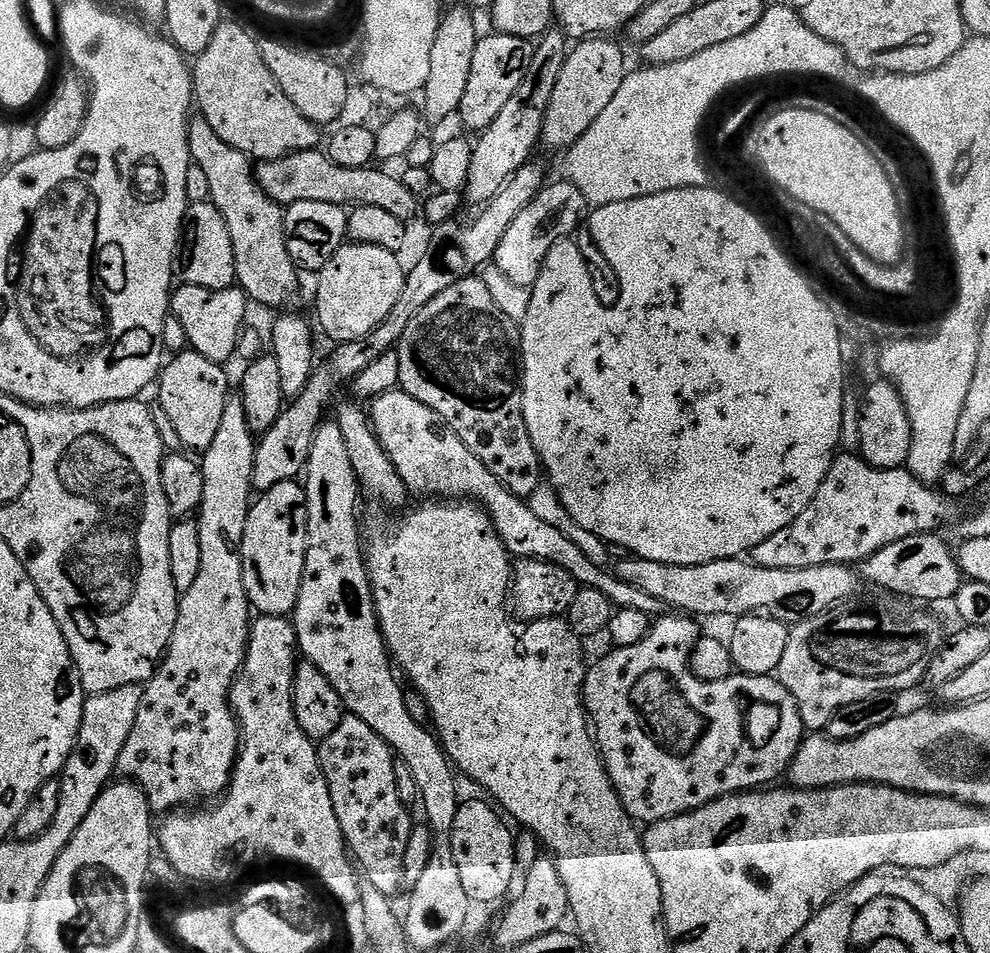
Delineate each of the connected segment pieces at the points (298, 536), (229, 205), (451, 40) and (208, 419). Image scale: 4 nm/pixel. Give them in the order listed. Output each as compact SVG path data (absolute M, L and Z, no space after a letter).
M296 480L278 482L278 486L263 493L259 499L249 507L246 530L242 538L242 574L246 582L246 594L249 604L259 615L287 617L296 609L298 594L302 586L302 570L306 566L308 519L306 518L304 485Z
M196 114L189 119L188 137L192 162L202 166L207 175L210 203L220 211L226 222L226 230L230 230L236 284L240 291L253 305L265 304L268 308L280 308L276 310L287 309L291 305L288 303L300 292L301 273L286 246L285 209L275 204L262 190L249 156L234 150L234 146L226 146L226 142L214 134L214 126L210 126L204 116Z
M465 6L456 8L453 12L445 11L440 17L438 34L434 38L434 47L430 50L430 78L426 78L426 86L422 90L422 112L432 120L455 117L460 111L462 94L466 94L466 82L470 82L470 65L474 63L474 50L478 39L476 20L472 15L473 9Z
M185 350L175 353L163 365L158 377L158 404L162 410L166 410L166 415L170 418L174 431L178 433L178 438L182 438L185 449L193 453L205 452L210 442L214 442L215 436L218 435L218 426L222 422L222 413L226 410L230 395L228 376L224 371L221 365L215 364L210 358Z

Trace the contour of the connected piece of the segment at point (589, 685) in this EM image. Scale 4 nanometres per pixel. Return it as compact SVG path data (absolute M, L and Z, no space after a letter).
M665 614L659 617L659 619L657 619L655 623L653 623L651 627L649 627L646 638L642 638L642 642L638 642L634 646L626 646L625 648L613 647L611 649L612 653L610 653L609 656L602 657L601 660L593 666L593 668L591 665L591 667L587 669L586 675L584 677L582 699L590 721L591 731L594 733L596 747L600 749L600 759L604 762L604 768L606 771L608 771L608 777L610 778L610 782L614 786L614 790L618 794L618 798L622 802L622 806L627 810L629 816L632 817L633 821L639 822L641 825L644 826L657 824L658 821L665 820L666 818L670 818L671 816L681 816L683 812L693 812L693 810L695 810L696 808L706 806L710 802L714 802L715 800L717 800L718 798L722 798L723 796L734 796L738 792L751 792L753 790L759 789L761 786L771 785L773 782L776 782L771 782L771 780L776 780L779 778L779 776L781 779L781 777L783 777L785 773L787 773L790 762L792 761L792 759L794 758L794 754L796 753L797 746L802 743L806 735L806 729L804 727L804 723L802 722L802 714L798 714L798 702L790 694L790 690L786 690L786 686L782 686L780 684L779 679L773 678L772 676L746 676L743 674L733 674L728 676L722 682L706 682L705 680L699 680L699 678L692 673L692 665L690 663L692 659L692 651L694 650L696 641L699 640L702 635L702 629L700 629L699 626L696 624L699 623L697 623L697 621L693 619L693 617L687 614Z

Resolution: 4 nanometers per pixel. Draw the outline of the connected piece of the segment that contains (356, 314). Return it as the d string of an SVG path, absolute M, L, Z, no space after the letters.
M346 242L336 251L334 258L326 262L326 266L315 277L316 280L316 320L320 328L332 339L333 345L349 344L361 340L379 327L398 303L402 294L406 275L405 265L400 265L401 257L390 250L382 250L382 246Z

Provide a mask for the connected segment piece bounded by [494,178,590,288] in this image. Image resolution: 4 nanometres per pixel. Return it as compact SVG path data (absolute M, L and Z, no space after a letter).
M566 178L561 179L561 184L545 183L534 202L530 202L530 206L526 206L526 210L522 210L522 214L514 218L510 230L506 230L502 242L498 242L494 267L518 286L531 288L546 262L546 254L550 254L558 241L569 239L579 224L581 227L589 208L582 190L578 190L578 186L574 186Z

